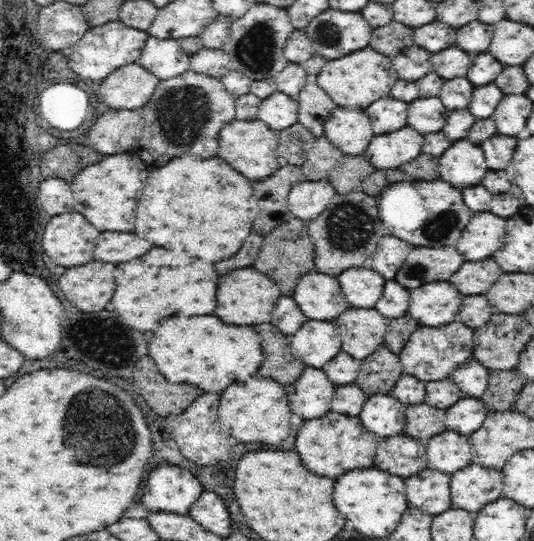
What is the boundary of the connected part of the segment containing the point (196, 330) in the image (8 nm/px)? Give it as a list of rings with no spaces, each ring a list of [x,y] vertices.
[[[216,315],[192,317],[186,323],[162,321],[150,341],[150,357],[168,381],[198,385],[206,393],[220,393],[234,381],[252,377],[264,361],[260,335],[250,325],[226,325]]]

